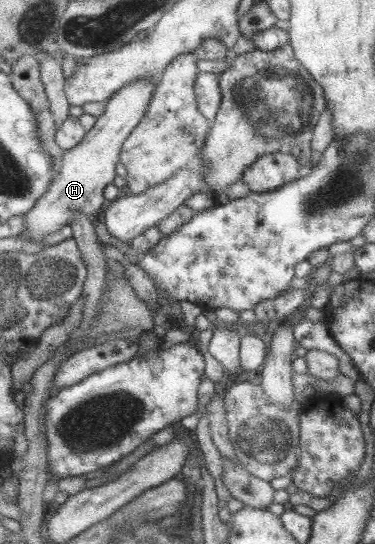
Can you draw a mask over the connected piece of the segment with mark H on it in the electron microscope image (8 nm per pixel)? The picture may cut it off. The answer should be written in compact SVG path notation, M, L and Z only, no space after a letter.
M141 78L121 86L105 101L105 109L96 118L93 127L85 133L73 149L64 153L60 172L53 180L49 191L31 211L28 211L26 229L21 239L41 244L43 235L59 231L63 225L70 225L70 219L75 212L93 217L102 211L107 204L102 194L103 187L112 183L115 177L115 165L120 161L121 146L140 124L155 86L156 82Z

